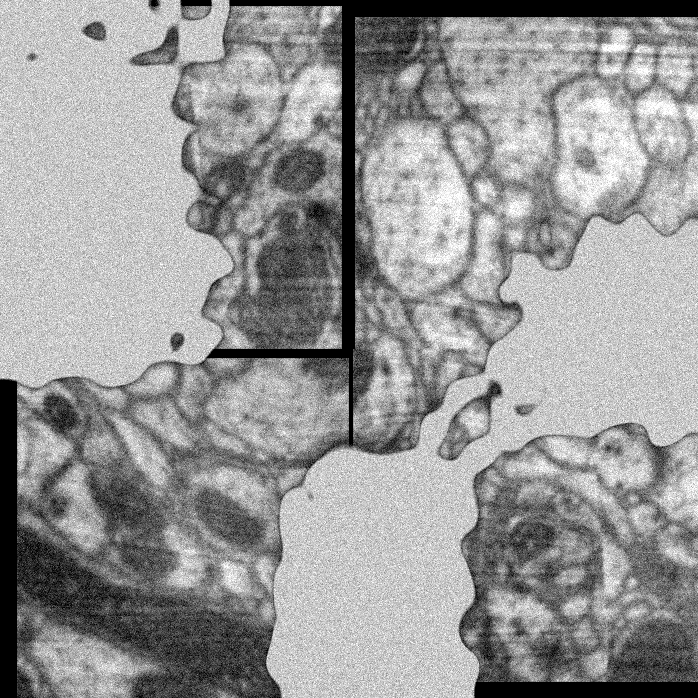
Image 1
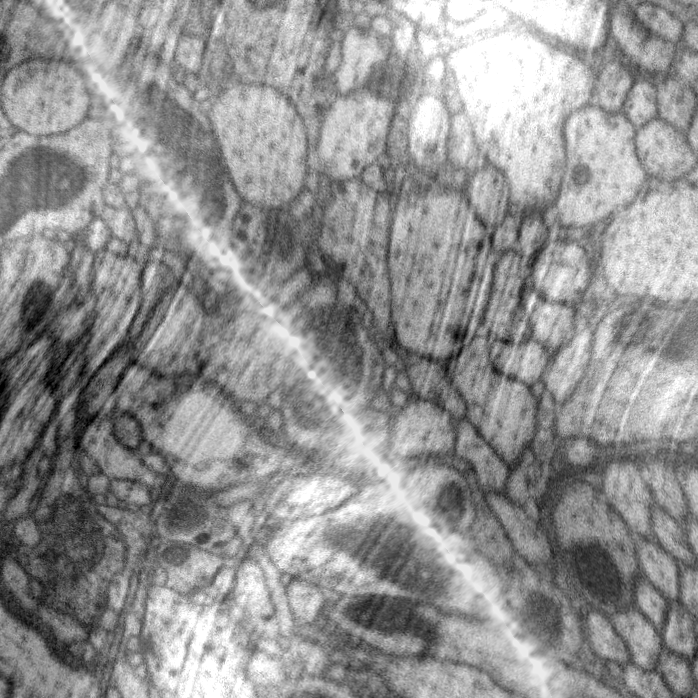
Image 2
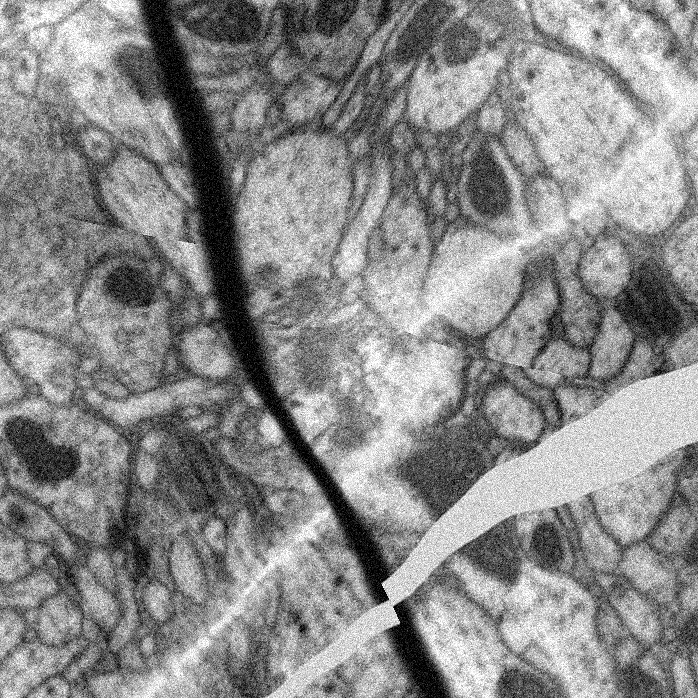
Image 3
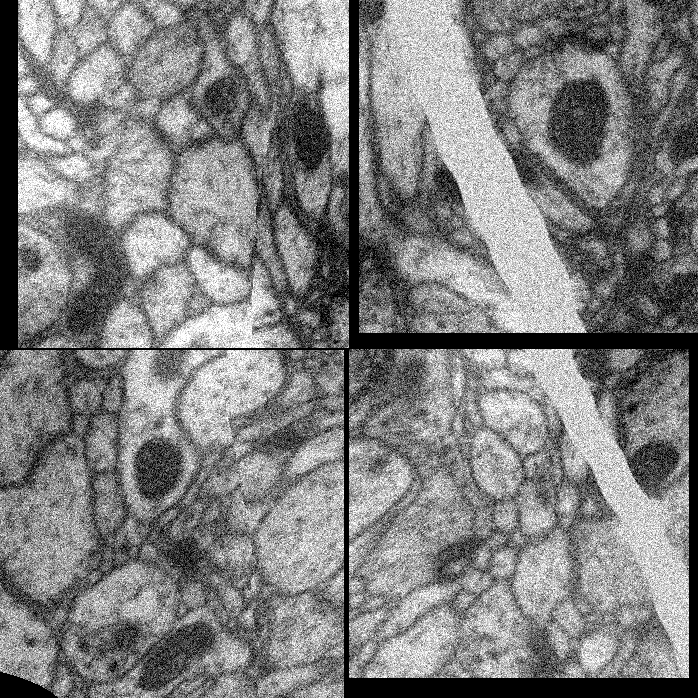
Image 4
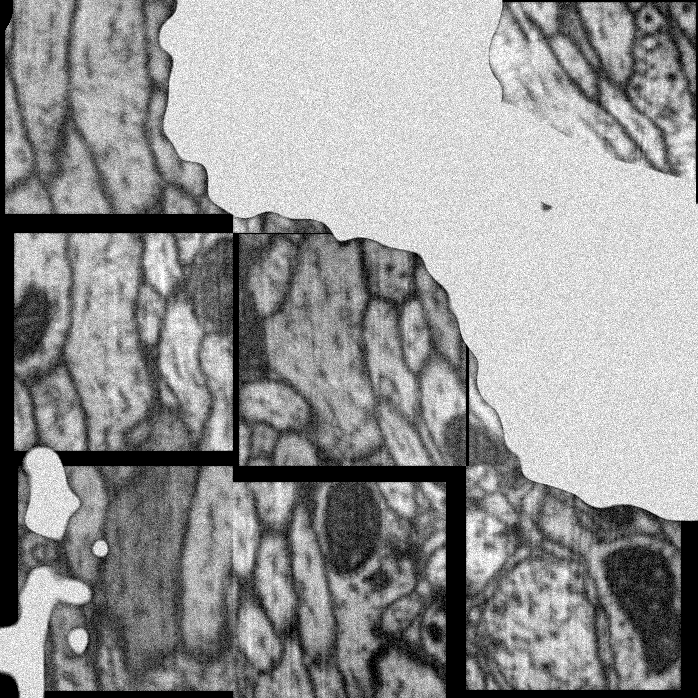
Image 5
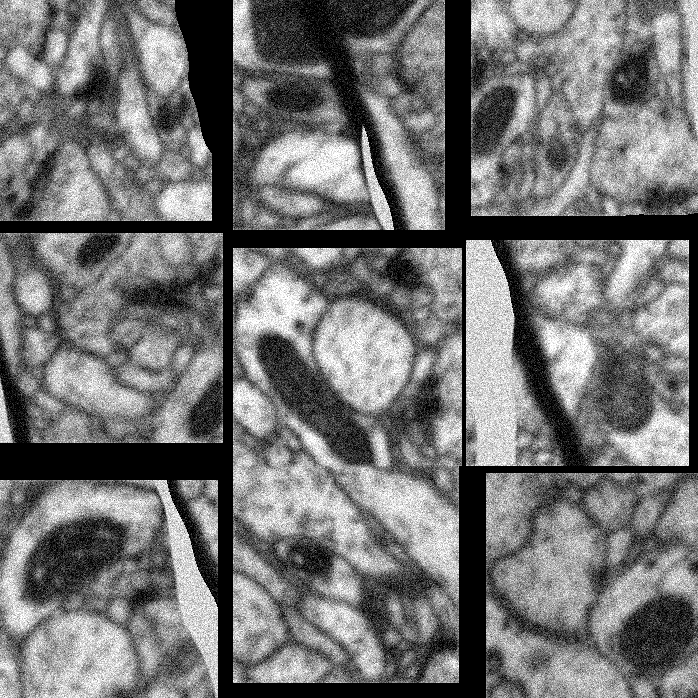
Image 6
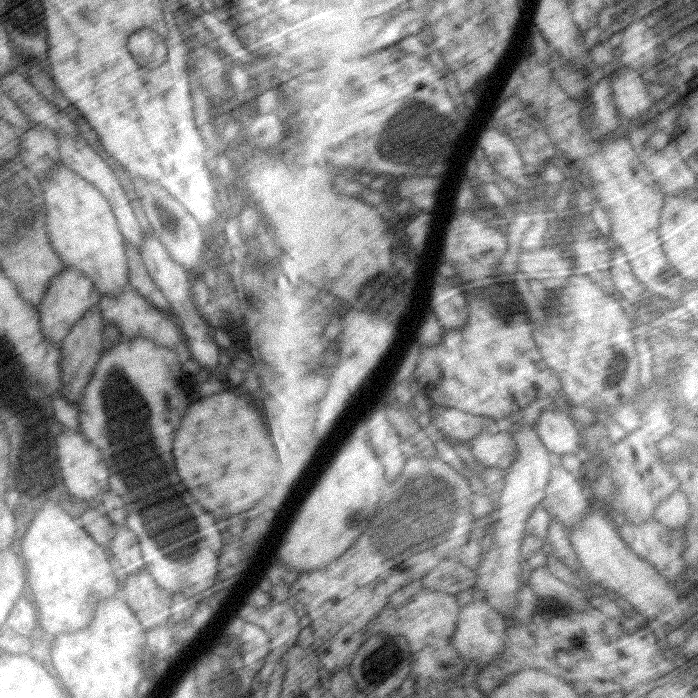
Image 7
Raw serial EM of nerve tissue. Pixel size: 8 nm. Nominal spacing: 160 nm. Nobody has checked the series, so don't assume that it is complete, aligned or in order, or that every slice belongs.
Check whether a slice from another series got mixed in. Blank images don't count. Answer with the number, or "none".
5

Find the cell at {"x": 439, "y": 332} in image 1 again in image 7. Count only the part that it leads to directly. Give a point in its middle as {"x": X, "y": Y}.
{"x": 84, "y": 229}

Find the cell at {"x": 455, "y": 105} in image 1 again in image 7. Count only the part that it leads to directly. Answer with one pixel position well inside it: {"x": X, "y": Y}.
{"x": 149, "y": 603}

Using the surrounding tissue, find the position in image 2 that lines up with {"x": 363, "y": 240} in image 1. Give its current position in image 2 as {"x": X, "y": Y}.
{"x": 385, "y": 299}

